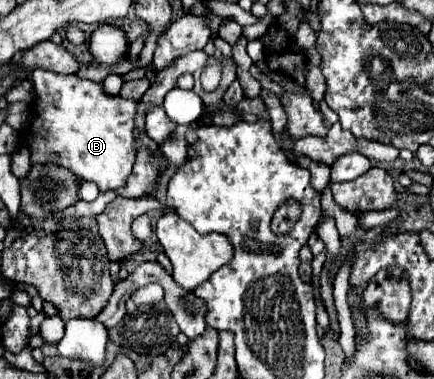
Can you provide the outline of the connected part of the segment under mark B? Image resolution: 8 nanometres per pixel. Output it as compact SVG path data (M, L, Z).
M36 67L30 73L34 87L34 115L24 133L32 157L30 163L54 163L70 169L82 181L94 181L100 191L110 191L126 185L126 177L134 165L134 113L136 103L120 95L106 95L100 83L90 79L62 77Z

